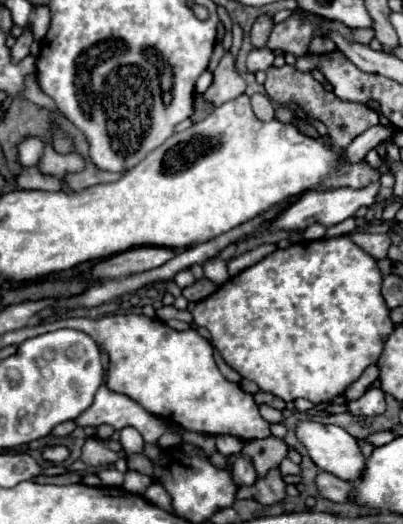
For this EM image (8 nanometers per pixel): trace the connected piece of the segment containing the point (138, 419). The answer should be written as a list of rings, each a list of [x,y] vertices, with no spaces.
[[[104,384],[98,388],[92,406],[76,418],[78,426],[100,426],[110,424],[116,430],[126,426],[136,428],[148,444],[156,444],[158,438],[166,432],[168,424],[162,424],[154,414],[146,412],[138,402],[126,394],[108,390]]]

